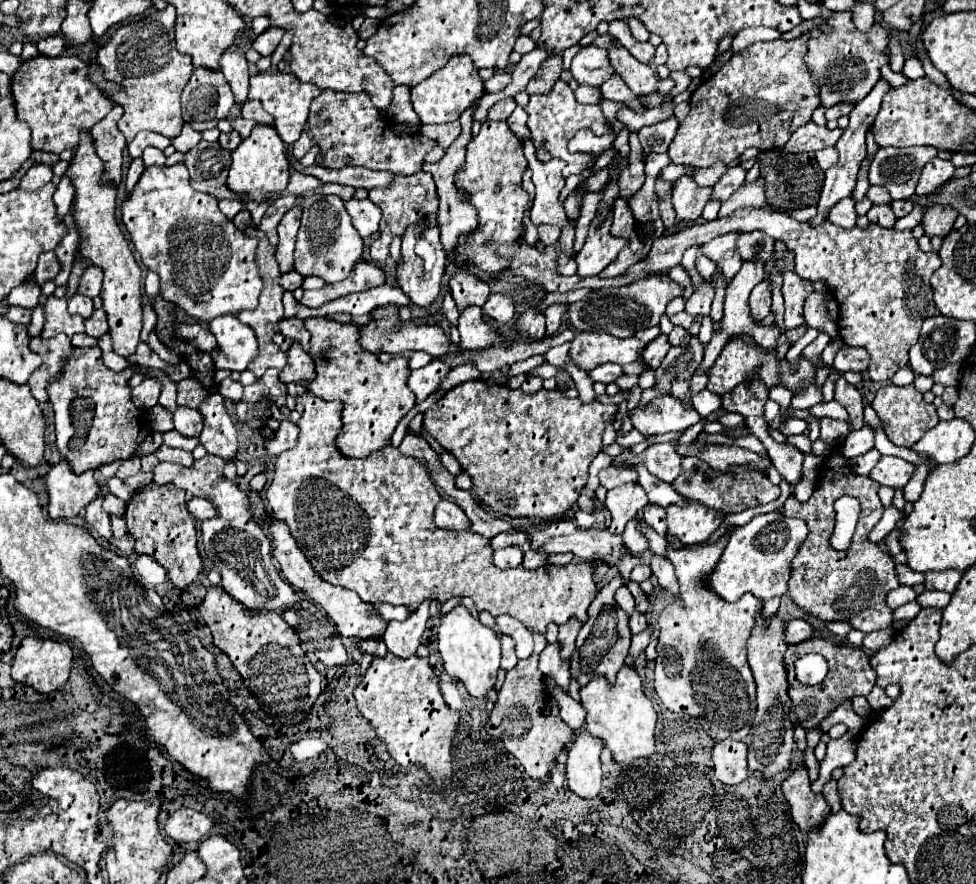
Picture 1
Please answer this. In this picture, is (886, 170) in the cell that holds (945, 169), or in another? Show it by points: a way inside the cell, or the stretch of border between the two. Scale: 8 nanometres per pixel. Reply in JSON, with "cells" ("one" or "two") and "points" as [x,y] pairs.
{"cells":"two","points":[[915,193],[918,181],[920,180],[923,168],[926,166],[926,163],[929,163],[932,159],[934,159],[934,157],[937,157]]}

